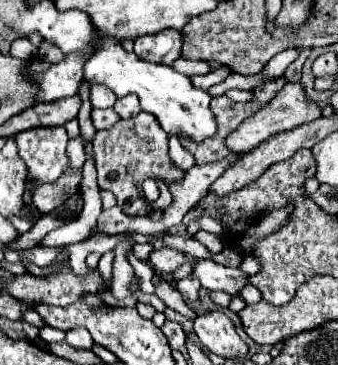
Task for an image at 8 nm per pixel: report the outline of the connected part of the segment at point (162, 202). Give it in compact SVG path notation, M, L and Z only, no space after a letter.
M157 182L157 184L159 184L160 196L156 201L151 202L150 204L155 208L165 209L172 203L173 198L168 187L165 186L163 182Z

